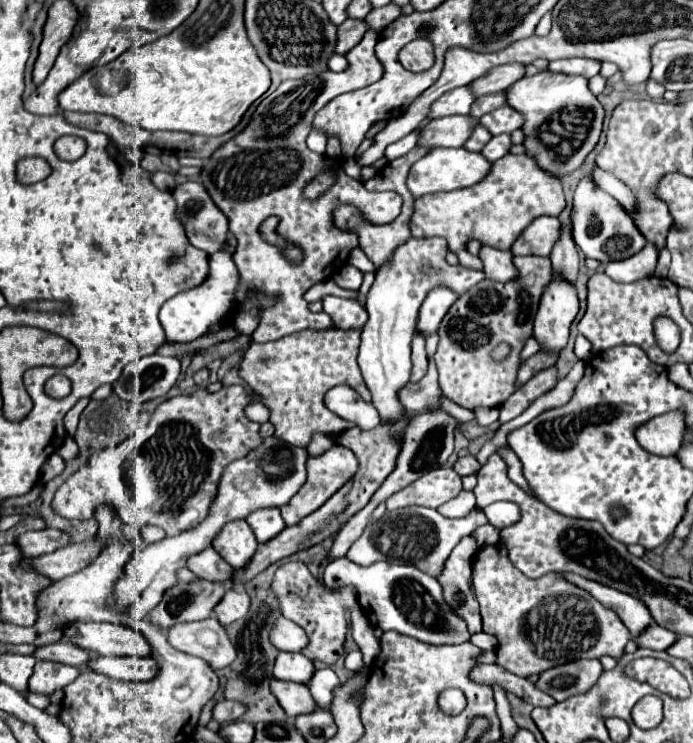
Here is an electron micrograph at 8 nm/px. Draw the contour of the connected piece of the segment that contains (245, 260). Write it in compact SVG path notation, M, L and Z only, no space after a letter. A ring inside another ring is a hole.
M367 31L363 41L359 45L355 45L355 49L351 49L347 53L349 57L349 69L343 71L343 73L331 73L331 71L325 71L325 73L319 73L319 75L311 75L311 77L303 77L303 79L297 79L297 81L285 81L283 85L279 85L277 91L269 93L263 103L257 107L255 115L253 115L253 121L247 125L247 129L233 137L231 141L227 141L223 147L219 147L215 151L215 155L211 155L205 165L203 165L203 173L199 175L199 181L205 185L205 189L209 191L209 195L213 197L213 201L217 203L217 207L229 217L229 231L235 235L237 239L237 249L235 249L235 265L239 265L239 273L243 273L243 289L239 289L239 297L235 299L237 301L237 307L235 311L241 307L243 299L245 299L245 293L249 289L257 289L259 293L265 293L265 295L279 295L281 301L269 309L265 309L261 313L261 323L259 327L255 329L253 333L253 341L255 343L269 343L269 341L277 341L285 335L291 335L291 333L297 333L297 331L303 331L303 329L329 329L333 327L333 321L327 313L311 313L309 307L307 307L307 301L303 299L305 291L327 279L327 267L329 267L329 277L341 269L345 263L347 263L347 257L351 253L351 249L357 247L357 237L355 233L343 233L341 229L337 229L333 225L333 209L341 203L351 203L351 205L357 205L361 209L361 213L365 213L367 217L371 217L373 223L391 223L399 213L401 213L401 197L397 193L373 193L373 191L367 191L363 187L363 183L351 179L345 175L343 171L343 157L339 159L331 159L331 157L325 157L325 155L319 155L319 153L313 153L307 145L305 145L305 139L307 139L307 133L311 131L311 123L313 123L313 115L325 107L333 97L341 95L341 93L347 93L347 91L355 91L359 87L365 87L365 85L371 85L375 83L381 75L383 75L383 65L379 63L377 55L375 55L375 43L377 43L377 33L375 31ZM321 171L333 171L335 173L335 183L327 189L325 195L319 195L315 201L311 199L305 199L303 197L303 189L305 185L317 177ZM269 215L275 215L281 219L279 223L279 233L289 239L291 243L299 245L305 253L305 259L297 265L289 263L283 255L279 255L279 247L275 245L269 245L267 241L261 239L259 235L259 225L269 217Z

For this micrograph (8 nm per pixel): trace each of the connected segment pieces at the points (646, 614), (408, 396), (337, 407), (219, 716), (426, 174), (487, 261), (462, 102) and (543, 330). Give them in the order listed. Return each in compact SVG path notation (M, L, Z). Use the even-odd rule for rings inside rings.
M567 573L565 579L569 579L571 583L579 585L585 591L589 591L605 607L617 611L617 615L621 617L621 621L625 623L625 627L631 631L633 637L639 637L653 623L653 615L641 599L635 599L623 591L617 591L617 589L607 587L603 583L597 583L597 581L589 581L589 579L573 575L573 573Z
M429 363L429 371L425 373L425 377L417 383L407 383L401 393L399 399L403 403L403 407L411 413L421 413L423 409L431 407L431 405L439 405L441 401L441 387L437 383L437 369L435 363Z
M337 385L329 389L325 395L325 405L329 411L339 415L341 419L351 421L365 431L375 429L381 423L379 413L375 413L375 407L371 403L365 403L359 397L359 393L355 393L347 385Z
M219 701L213 709L213 719L219 723L231 723L237 721L245 711L247 707L241 701Z
M437 147L431 149L423 159L419 159L407 177L407 187L415 197L427 195L427 193L437 193L437 191L455 191L455 189L465 189L473 187L479 181L487 177L491 171L491 161L487 161L481 153L467 151L463 147L451 149L451 147Z
M481 247L479 259L485 265L485 277L491 281L511 281L517 277L517 269L513 265L513 253L501 251L495 247Z
M459 87L451 93L445 93L439 101L435 101L435 107L431 107L431 117L445 117L451 113L469 113L471 111L471 103L475 101L475 95L471 91L471 87Z
M553 279L545 289L535 317L533 337L545 353L559 353L569 341L569 327L579 311L577 291L567 281Z

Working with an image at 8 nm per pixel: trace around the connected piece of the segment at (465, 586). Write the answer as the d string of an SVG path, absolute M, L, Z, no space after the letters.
M463 537L451 551L443 575L439 575L439 583L443 585L445 601L455 607L455 611L467 621L471 633L481 631L481 615L479 603L473 593L471 583L471 559L477 551L475 537Z

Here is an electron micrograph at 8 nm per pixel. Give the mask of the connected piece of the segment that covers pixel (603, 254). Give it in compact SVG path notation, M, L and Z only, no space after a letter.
M585 175L573 197L573 209L571 209L571 221L573 221L573 239L577 247L585 253L589 259L597 259L601 263L621 261L627 257L633 257L645 247L645 239L635 227L633 219L627 215L627 211L621 207L619 201L615 201L609 193L603 193L595 183L591 175Z

